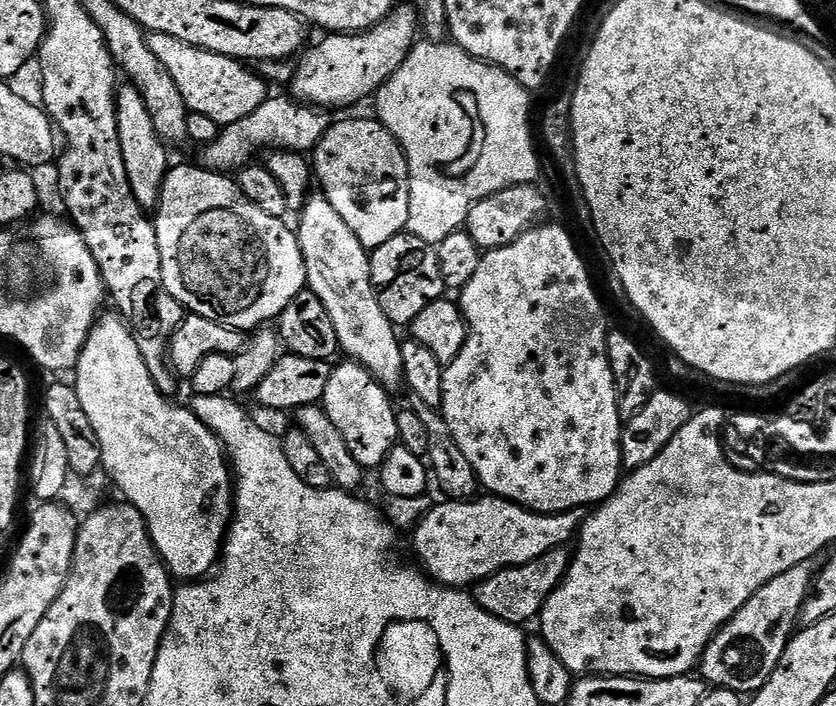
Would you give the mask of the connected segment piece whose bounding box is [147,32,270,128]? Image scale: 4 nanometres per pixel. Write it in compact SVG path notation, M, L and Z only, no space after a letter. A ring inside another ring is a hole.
M157 32L147 35L147 45L174 79L188 110L213 119L221 128L249 117L262 106L262 102L268 100L270 89L258 75L247 69L249 67L243 61L214 54L212 51L202 51L201 48L192 47L181 39Z

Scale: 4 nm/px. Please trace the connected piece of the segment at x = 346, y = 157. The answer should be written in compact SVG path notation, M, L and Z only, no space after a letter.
M379 119L340 120L329 127L314 150L314 176L322 194L369 250L390 242L408 227L410 182L400 144Z

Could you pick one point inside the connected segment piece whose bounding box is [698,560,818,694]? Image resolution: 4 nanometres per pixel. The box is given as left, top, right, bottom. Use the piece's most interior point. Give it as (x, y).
(741, 657)

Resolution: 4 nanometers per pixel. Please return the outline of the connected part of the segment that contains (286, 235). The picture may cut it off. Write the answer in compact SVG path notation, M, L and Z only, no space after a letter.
M180 164L177 168L176 165L169 167L168 173L164 176L164 189L160 195L160 203L154 209L158 254L162 258L162 282L166 286L166 290L191 315L210 318L210 322L218 322L227 328L236 328L245 334L267 325L264 324L267 320L275 321L282 314L282 310L286 310L286 306L290 306L290 302L294 302L294 298L298 298L298 294L305 291L308 283L300 243L295 231L291 227L288 229L283 224L284 222L279 216L271 216L266 214L266 210L258 210L258 206L254 206L254 202L250 202L250 198L246 198L246 194L242 194L242 190L231 175L213 172L203 166L195 168L192 164Z

